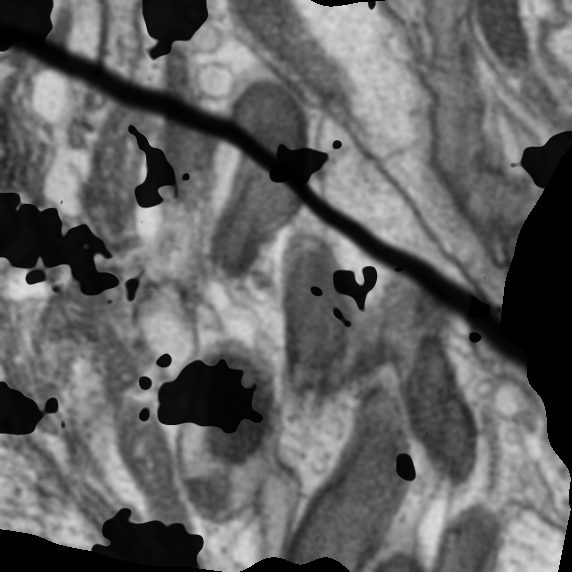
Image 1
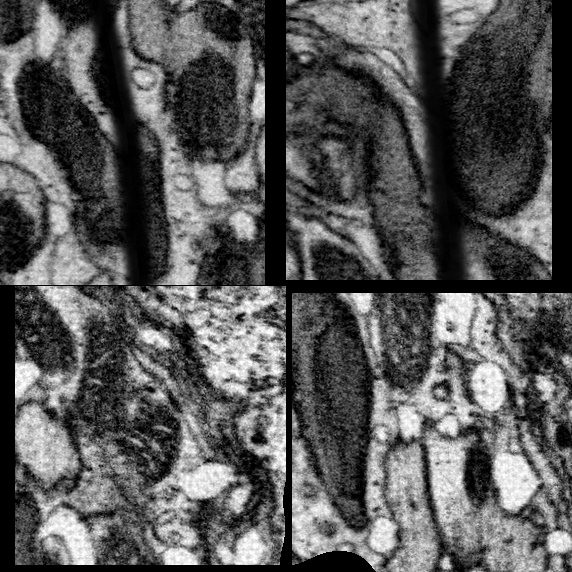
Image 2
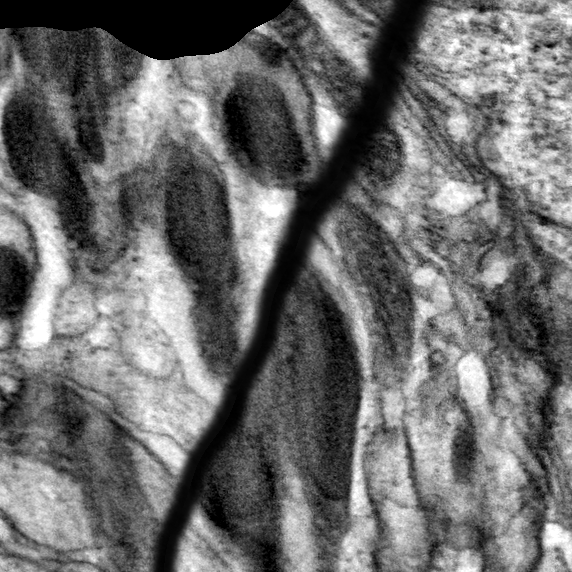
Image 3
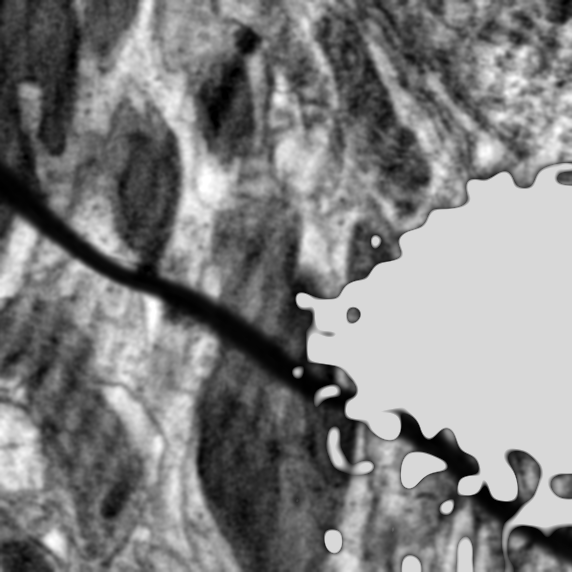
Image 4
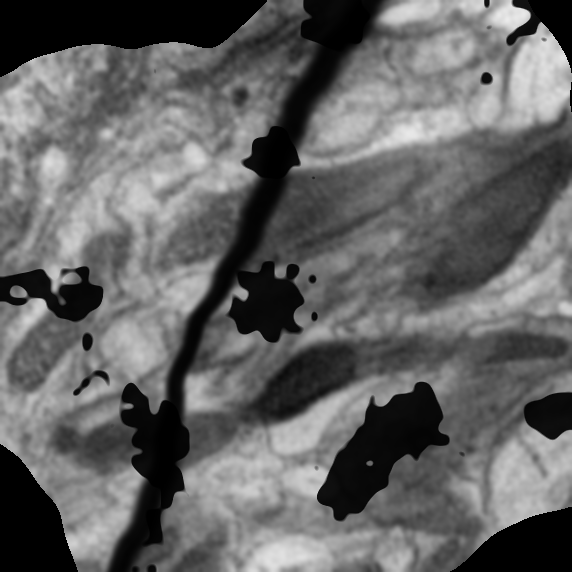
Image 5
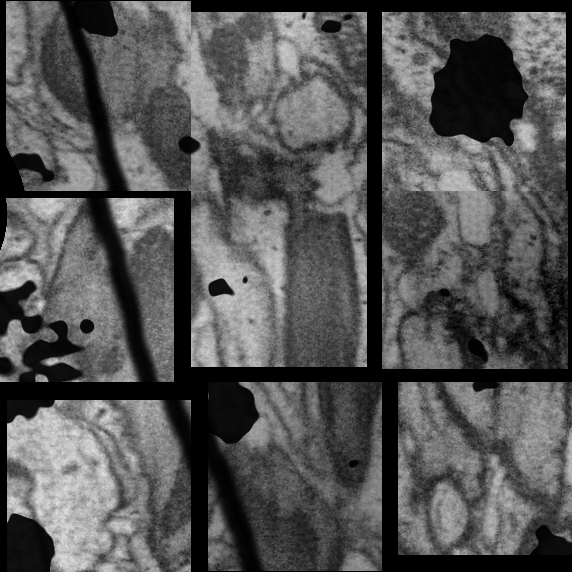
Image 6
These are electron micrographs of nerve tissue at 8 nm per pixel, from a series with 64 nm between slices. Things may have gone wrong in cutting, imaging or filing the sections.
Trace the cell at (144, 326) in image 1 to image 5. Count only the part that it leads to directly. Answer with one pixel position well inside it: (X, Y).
(134, 344)

